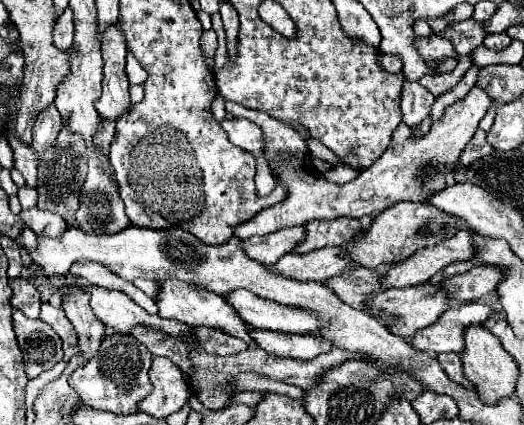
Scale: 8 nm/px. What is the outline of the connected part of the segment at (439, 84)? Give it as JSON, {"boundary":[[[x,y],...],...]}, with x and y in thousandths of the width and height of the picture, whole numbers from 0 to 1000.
{"boundary":[[[887,129],[884,139],[874,139],[872,162],[866,162],[861,172],[811,172],[811,176],[800,186],[800,195],[803,195],[811,209],[819,209],[819,214],[834,228],[834,224],[842,224],[842,219],[849,219],[849,214],[866,205],[899,155],[899,139]]]}

